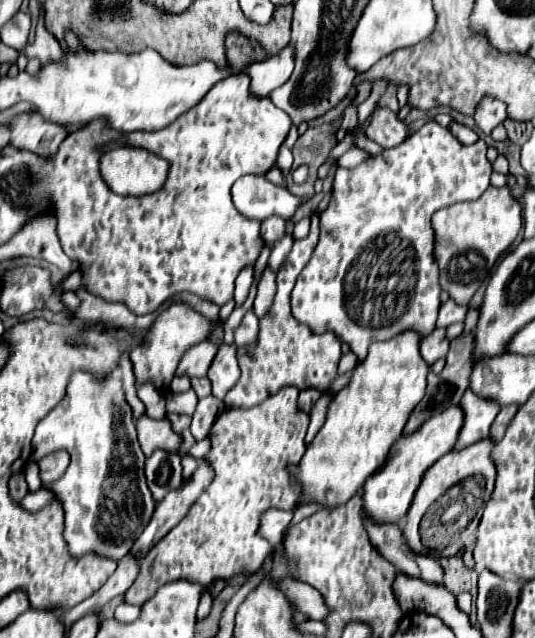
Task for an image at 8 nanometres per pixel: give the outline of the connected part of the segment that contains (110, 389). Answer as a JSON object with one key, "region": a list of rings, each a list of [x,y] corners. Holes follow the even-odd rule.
{"region":[[[88,372],[72,374],[66,398],[36,428],[31,460],[37,462],[46,454],[61,449],[70,452],[72,466],[66,470],[64,478],[48,486],[64,502],[64,540],[70,554],[74,558],[86,554],[98,554],[112,560],[124,558],[130,554],[136,538],[144,532],[144,526],[148,526],[156,502],[146,486],[144,454],[120,380],[106,378],[100,384]],[[110,482],[114,482],[114,486],[110,486]],[[118,484],[124,486],[124,500],[118,500],[122,498],[120,494],[114,496]],[[130,486],[132,510],[126,508]]]}

